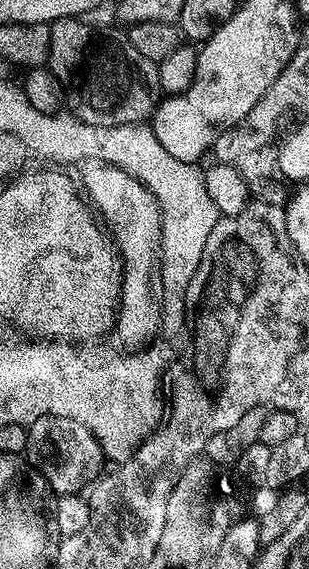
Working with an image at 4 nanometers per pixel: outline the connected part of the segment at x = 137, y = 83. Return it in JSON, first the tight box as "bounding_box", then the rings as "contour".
{"bounding_box":[46,18,161,126],"contour":[[[81,18],[52,20],[46,67],[61,82],[70,115],[93,126],[121,126],[146,121],[161,96],[159,66],[137,54],[125,38],[107,36],[106,31],[85,26]]]}

